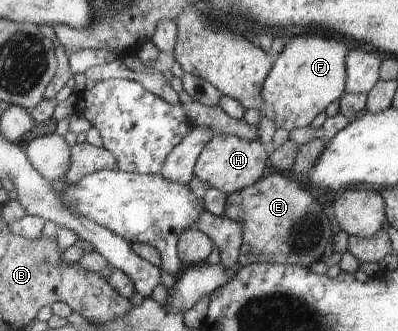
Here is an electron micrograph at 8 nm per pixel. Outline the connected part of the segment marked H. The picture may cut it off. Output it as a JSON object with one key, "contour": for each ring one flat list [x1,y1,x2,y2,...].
{"contour":[[215,134,200,151,194,175,207,181,211,187,232,194,261,180,265,167,267,167,267,151,261,140,248,140,233,134]]}

